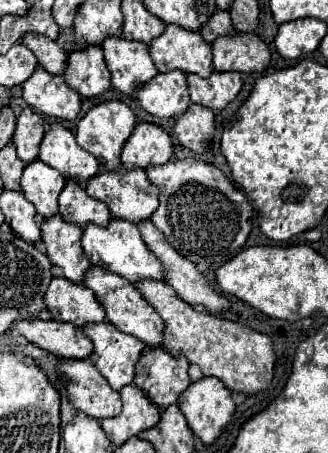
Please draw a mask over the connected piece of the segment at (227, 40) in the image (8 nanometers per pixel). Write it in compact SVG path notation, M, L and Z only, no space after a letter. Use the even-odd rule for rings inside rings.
M256 33L222 35L212 43L212 63L216 71L264 71L270 63L270 49Z

